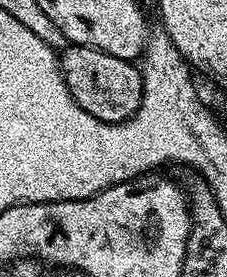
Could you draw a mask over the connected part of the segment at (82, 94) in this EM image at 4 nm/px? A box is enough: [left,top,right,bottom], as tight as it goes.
[61,46,142,124]

